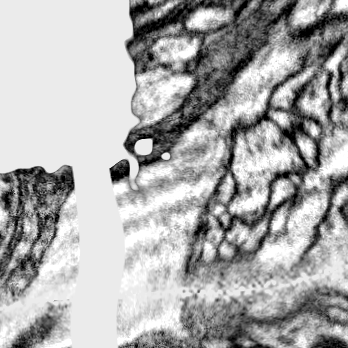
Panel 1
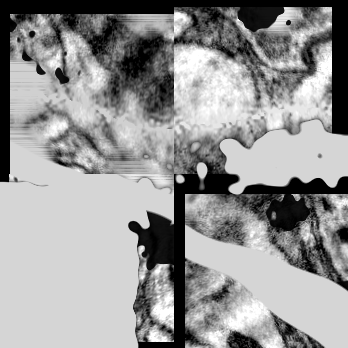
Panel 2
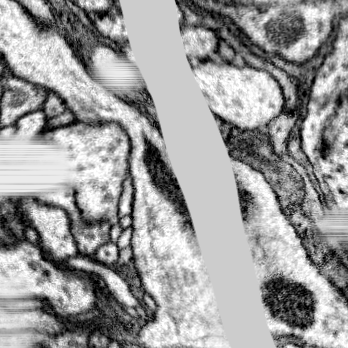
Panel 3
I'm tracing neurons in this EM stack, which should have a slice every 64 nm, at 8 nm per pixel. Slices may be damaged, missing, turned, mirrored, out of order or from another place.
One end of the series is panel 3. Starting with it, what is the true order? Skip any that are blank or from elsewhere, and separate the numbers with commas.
3, 1, 2

